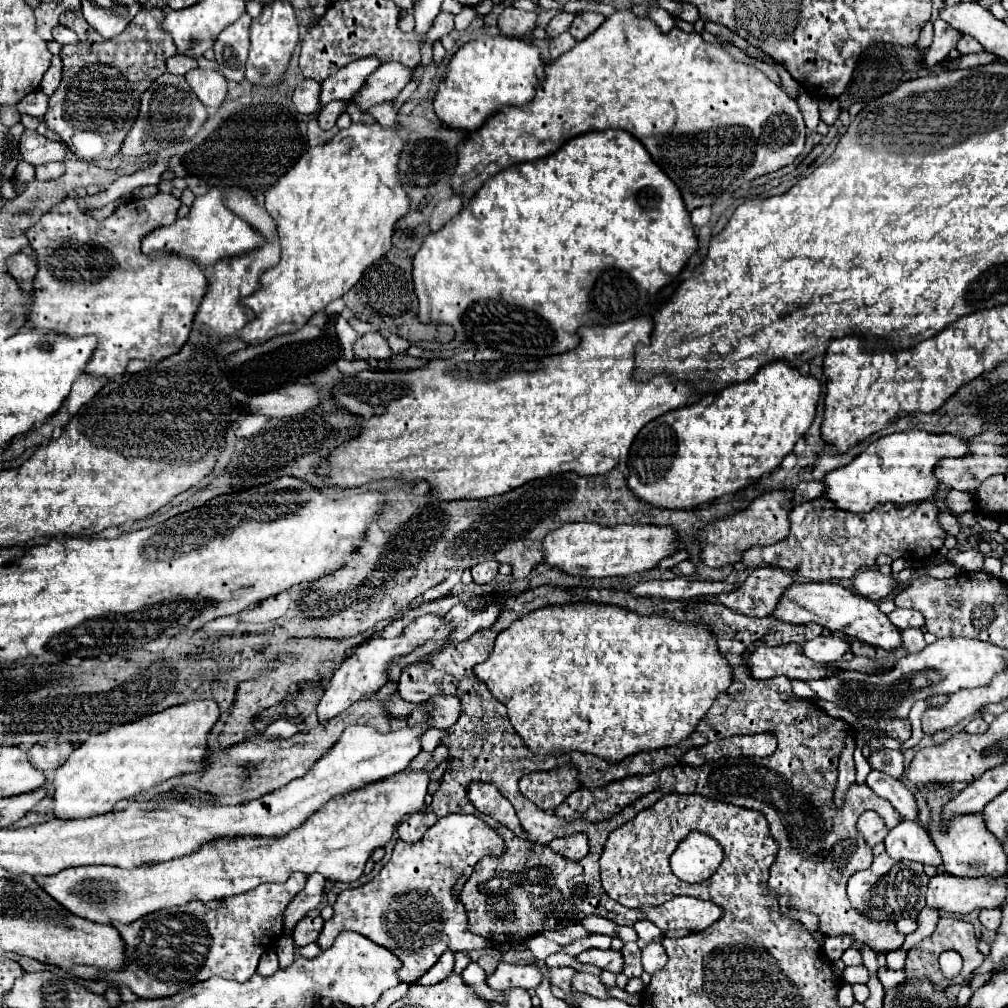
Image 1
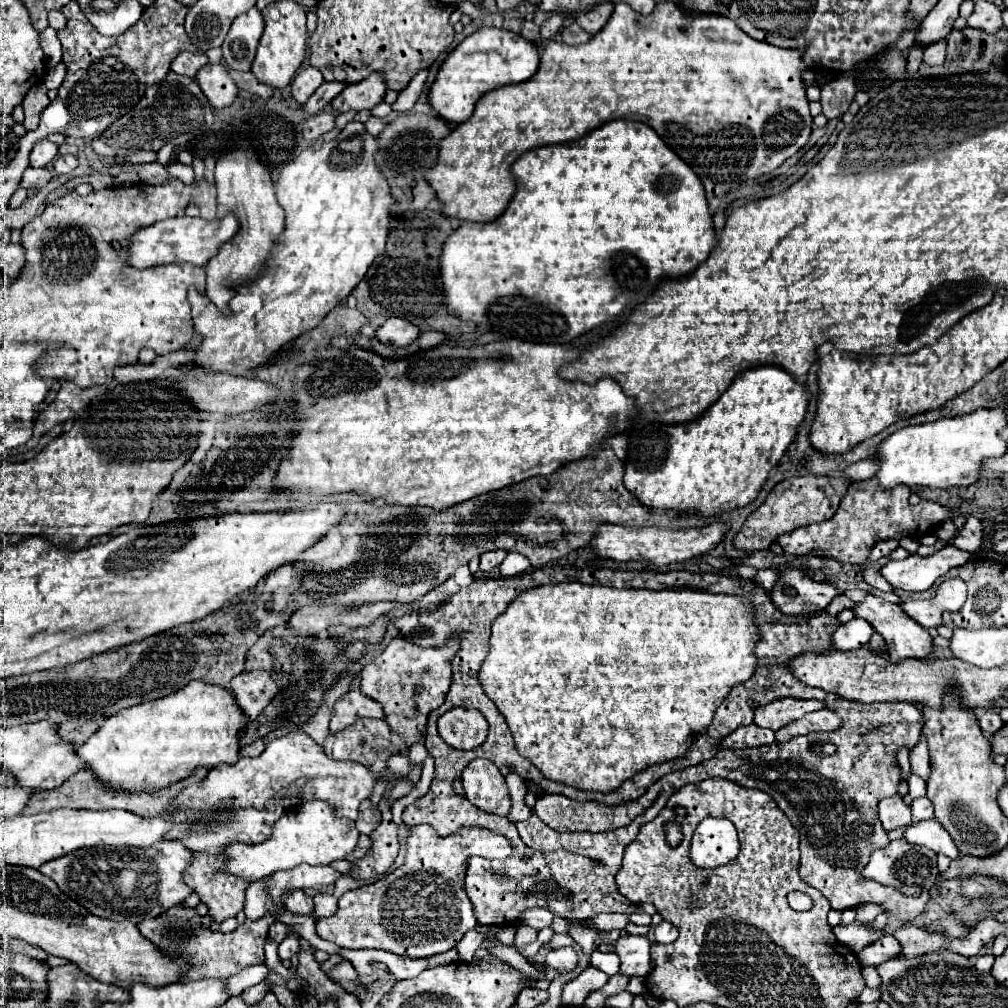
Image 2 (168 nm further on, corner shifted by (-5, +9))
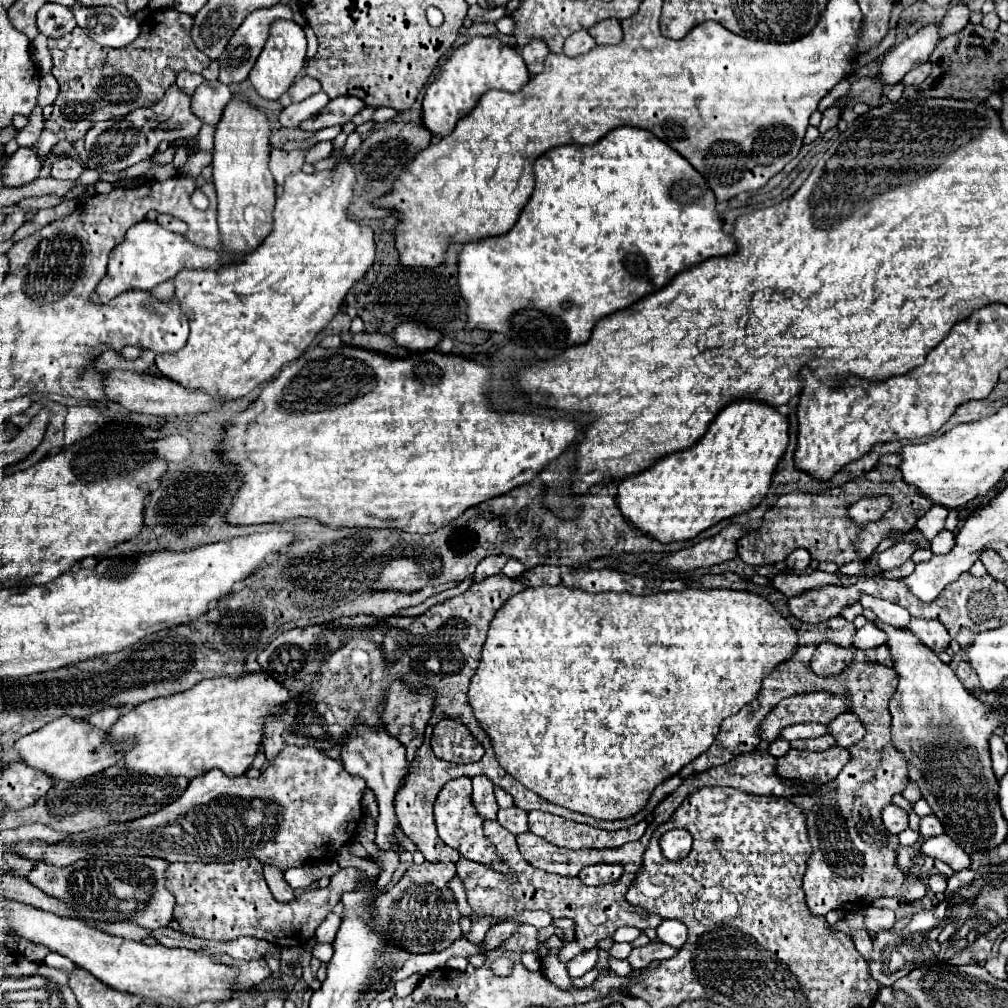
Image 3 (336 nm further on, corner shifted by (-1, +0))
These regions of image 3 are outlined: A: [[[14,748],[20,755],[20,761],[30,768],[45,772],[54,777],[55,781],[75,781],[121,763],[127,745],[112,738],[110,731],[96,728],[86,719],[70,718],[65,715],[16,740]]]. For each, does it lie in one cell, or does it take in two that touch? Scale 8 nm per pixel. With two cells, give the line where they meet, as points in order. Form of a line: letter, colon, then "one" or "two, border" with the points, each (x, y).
A: one

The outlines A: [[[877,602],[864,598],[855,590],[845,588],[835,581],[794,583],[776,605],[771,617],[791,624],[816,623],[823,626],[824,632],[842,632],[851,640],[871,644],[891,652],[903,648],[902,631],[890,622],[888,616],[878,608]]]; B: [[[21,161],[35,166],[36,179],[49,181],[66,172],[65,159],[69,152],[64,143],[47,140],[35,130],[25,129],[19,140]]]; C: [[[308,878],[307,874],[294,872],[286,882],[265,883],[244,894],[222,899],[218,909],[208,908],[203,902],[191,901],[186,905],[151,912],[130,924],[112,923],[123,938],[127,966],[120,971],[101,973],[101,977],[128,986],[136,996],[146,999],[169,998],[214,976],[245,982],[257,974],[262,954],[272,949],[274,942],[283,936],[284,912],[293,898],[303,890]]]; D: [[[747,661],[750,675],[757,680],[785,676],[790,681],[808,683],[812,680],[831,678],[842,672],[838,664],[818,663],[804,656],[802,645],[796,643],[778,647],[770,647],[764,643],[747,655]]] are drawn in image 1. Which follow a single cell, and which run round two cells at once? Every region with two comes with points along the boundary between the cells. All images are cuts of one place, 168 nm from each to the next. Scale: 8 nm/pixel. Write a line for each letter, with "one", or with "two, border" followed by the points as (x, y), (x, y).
A: one
B: two, border (63, 162), (61, 160), (47, 161), (35, 167)
C: one
D: one

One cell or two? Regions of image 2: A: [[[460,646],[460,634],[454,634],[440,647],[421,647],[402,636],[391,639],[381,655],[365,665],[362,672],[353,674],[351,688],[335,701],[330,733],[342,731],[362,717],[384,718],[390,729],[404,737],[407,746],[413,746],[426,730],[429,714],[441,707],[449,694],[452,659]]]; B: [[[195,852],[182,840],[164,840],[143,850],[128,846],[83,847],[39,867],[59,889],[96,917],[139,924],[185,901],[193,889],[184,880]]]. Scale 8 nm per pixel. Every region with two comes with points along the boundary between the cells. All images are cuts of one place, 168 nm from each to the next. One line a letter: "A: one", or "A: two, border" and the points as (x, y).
A: two, border (362, 672), (359, 687), (378, 702), (384, 717)
B: one

